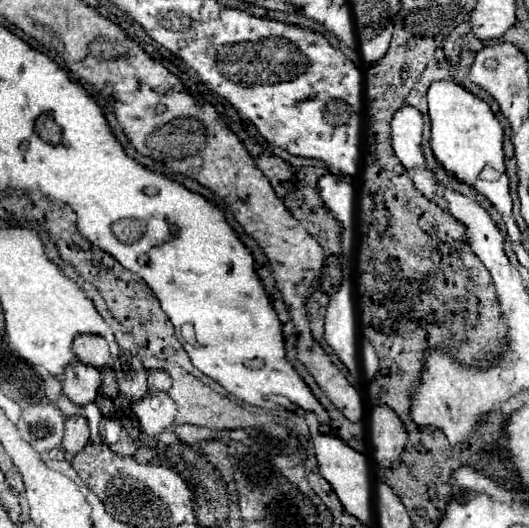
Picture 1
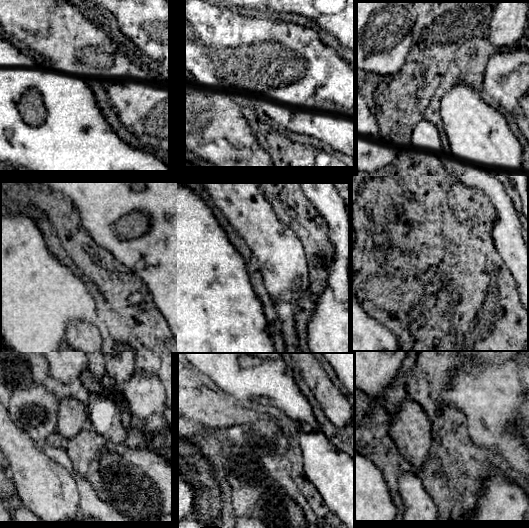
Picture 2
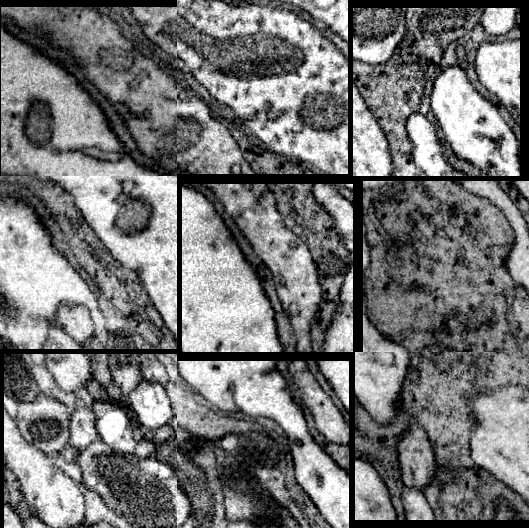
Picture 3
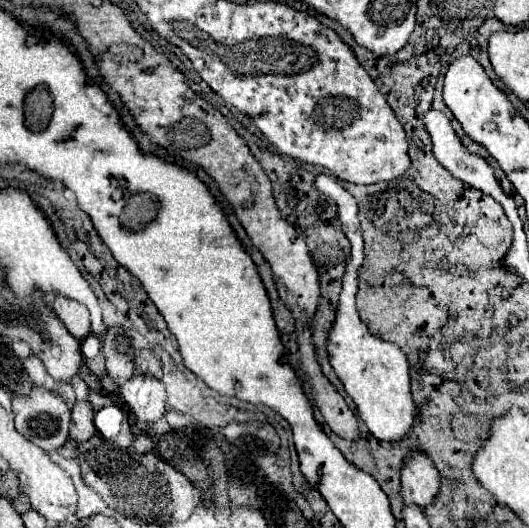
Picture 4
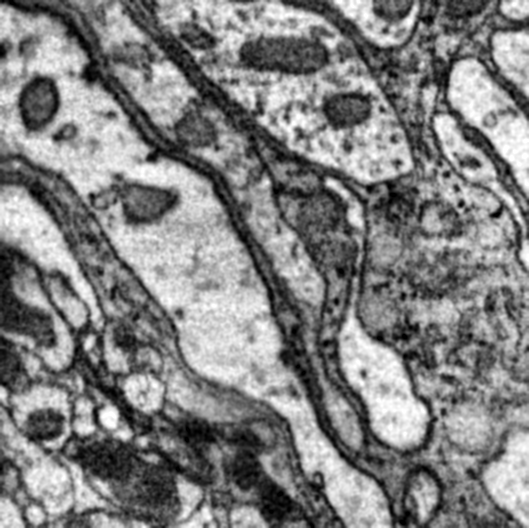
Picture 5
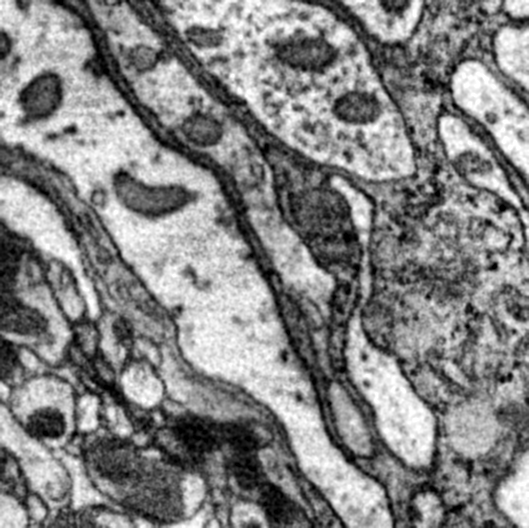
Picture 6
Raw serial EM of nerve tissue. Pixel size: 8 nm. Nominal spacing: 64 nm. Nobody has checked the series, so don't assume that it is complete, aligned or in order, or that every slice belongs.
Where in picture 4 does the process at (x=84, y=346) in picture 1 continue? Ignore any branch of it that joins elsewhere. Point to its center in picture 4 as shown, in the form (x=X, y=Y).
(x=77, y=319)

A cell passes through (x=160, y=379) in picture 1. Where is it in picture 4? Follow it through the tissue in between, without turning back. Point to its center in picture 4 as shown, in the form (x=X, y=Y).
(x=147, y=361)

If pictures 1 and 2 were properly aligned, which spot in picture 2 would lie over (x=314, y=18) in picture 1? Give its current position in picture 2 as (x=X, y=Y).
(x=305, y=22)

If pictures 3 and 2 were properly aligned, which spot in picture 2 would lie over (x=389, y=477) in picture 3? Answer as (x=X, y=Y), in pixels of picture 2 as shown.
(x=391, y=472)

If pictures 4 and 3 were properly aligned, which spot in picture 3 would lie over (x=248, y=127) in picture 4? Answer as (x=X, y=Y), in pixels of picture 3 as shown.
(x=243, y=124)

